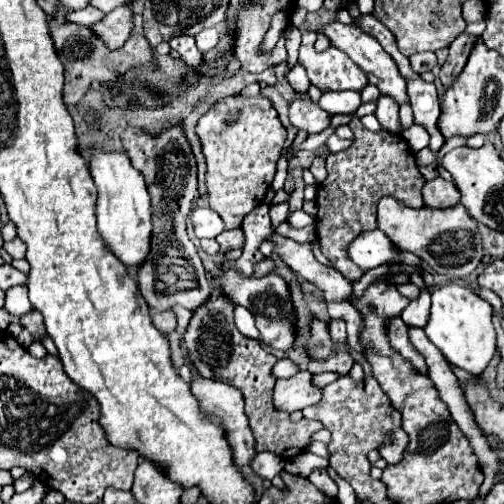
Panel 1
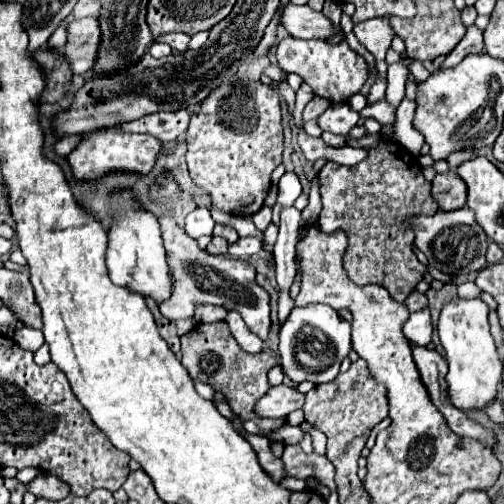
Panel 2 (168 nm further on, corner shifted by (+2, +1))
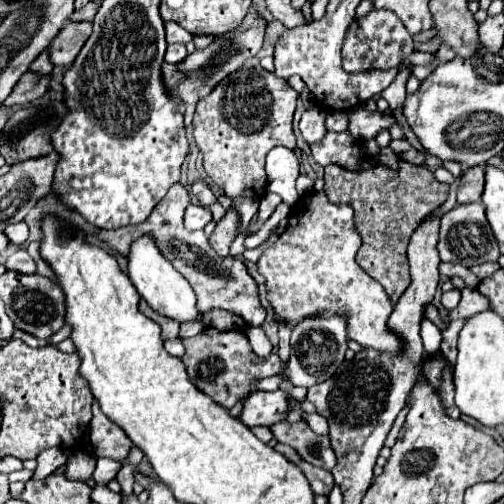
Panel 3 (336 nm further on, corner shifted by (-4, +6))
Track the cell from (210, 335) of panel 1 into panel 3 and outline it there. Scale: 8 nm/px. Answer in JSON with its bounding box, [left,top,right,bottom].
[181,326,285,408]

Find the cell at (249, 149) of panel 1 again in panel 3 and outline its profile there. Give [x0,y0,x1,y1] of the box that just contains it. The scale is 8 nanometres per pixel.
[193,70,297,200]

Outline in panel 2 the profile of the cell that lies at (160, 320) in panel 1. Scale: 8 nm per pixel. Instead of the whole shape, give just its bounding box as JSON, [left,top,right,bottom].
[159,213,271,341]

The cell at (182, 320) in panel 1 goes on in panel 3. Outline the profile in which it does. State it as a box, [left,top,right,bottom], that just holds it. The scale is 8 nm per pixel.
[181,314,205,338]

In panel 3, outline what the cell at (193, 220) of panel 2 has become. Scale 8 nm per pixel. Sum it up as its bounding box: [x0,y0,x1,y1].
[185,204,211,230]

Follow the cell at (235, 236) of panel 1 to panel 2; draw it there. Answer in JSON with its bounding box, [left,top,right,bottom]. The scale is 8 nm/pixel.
[207,237,229,255]

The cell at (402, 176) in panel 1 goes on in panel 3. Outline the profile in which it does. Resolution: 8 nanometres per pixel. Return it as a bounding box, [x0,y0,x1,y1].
[325,160,449,304]

